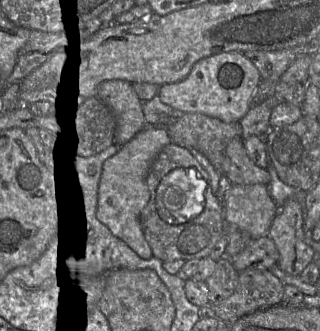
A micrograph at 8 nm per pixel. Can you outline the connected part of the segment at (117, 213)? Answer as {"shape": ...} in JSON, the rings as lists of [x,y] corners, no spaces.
{"shape":[[[166,126],[143,128],[121,149],[108,158],[103,166],[100,188],[99,212],[109,229],[130,245],[142,258],[153,257],[152,249],[145,237],[140,215],[150,200],[147,176],[159,152],[171,143]]]}

